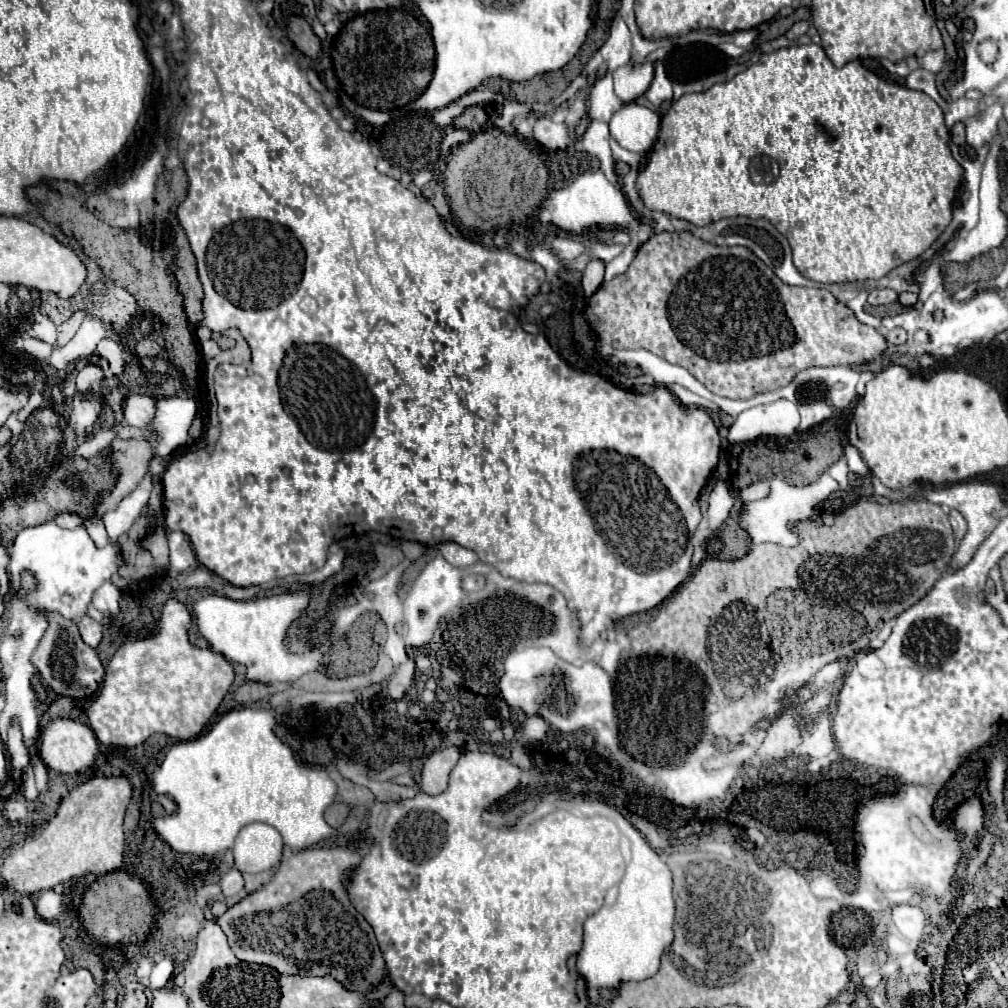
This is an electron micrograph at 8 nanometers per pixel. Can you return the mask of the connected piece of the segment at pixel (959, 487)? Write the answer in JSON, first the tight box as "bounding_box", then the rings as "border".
{"bounding_box":[926,482,1006,568],"border":[[[960,482],[960,484],[952,484],[946,488],[934,488],[926,492],[926,498],[934,504],[946,506],[946,508],[956,508],[964,514],[966,522],[968,522],[968,532],[960,544],[960,548],[956,550],[954,558],[952,558],[952,566],[954,568],[962,568],[976,552],[976,548],[986,540],[986,536],[994,530],[994,526],[998,524],[1002,510],[1004,510],[1004,500],[1006,500],[1006,490],[1002,486],[990,484],[990,482]]]}

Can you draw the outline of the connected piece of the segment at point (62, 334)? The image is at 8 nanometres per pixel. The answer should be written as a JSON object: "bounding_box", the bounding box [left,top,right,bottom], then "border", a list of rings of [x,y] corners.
{"bounding_box":[58,310,86,346],"border":[[[74,310],[74,314],[64,324],[58,326],[58,346],[66,344],[76,334],[84,318],[86,318],[86,310]]]}

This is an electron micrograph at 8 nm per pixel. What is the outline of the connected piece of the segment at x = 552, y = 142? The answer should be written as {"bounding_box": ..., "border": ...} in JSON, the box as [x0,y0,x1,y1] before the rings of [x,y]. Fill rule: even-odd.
{"bounding_box":[534,116,572,150],"border":[[[540,116],[534,124],[534,140],[538,144],[542,144],[546,150],[564,150],[570,142],[572,142],[572,132],[570,128],[562,122],[562,124],[556,124],[552,122],[548,116]]]}

